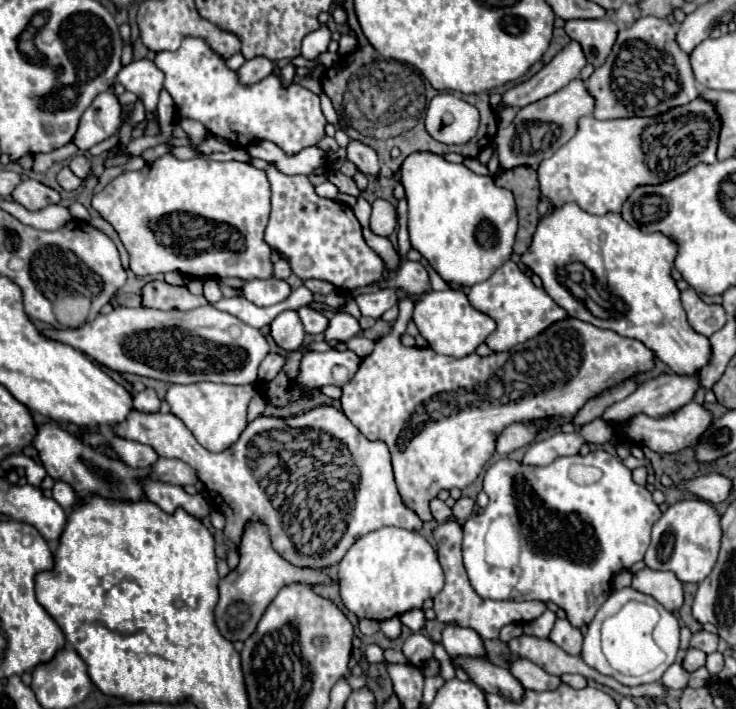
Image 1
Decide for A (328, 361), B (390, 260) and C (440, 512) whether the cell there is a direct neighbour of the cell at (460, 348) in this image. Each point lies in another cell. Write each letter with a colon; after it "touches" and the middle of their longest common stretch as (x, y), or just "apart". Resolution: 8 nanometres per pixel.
A: apart
B: apart
C: apart

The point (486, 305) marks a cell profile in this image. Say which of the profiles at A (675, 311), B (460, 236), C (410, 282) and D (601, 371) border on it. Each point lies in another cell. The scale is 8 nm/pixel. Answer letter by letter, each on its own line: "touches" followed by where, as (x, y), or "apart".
A: touches (555, 302)
B: touches (491, 274)
C: apart
D: touches (533, 338)

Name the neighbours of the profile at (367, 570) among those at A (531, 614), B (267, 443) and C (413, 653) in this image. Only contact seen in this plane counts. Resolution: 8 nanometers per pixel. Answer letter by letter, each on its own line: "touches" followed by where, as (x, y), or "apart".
A: touches (442, 570)
B: touches (377, 529)
C: apart

